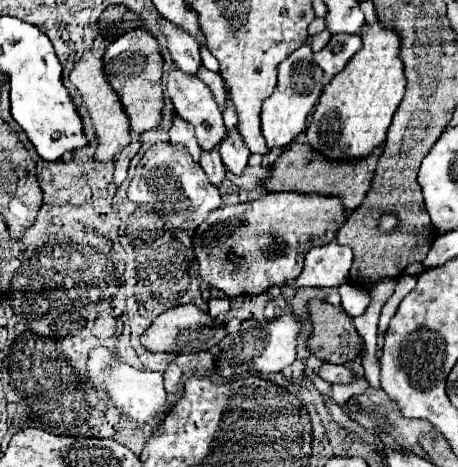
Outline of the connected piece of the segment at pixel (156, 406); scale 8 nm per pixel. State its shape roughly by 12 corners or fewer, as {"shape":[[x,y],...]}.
{"shape":[[89,350],[95,394],[137,424],[171,404],[163,374]]}

